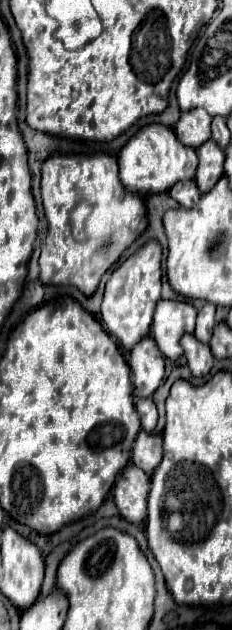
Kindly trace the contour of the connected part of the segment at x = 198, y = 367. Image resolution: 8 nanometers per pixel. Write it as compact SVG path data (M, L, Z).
M184 336L182 348L184 348L184 356L188 360L188 368L190 368L192 376L196 376L196 378L206 376L214 364L214 356L212 356L210 348L206 344L200 344L194 336Z

